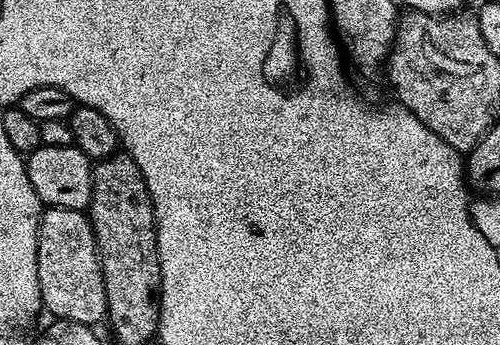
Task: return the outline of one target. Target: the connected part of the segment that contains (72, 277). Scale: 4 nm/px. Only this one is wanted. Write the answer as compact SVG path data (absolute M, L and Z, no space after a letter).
M45 207L38 226L38 290L40 302L57 320L96 326L107 317L106 286L92 222L84 212Z

